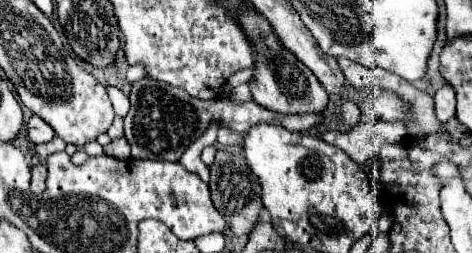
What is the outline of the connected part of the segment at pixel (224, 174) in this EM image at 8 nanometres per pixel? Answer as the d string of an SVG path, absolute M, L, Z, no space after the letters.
M217 150L215 162L211 164L211 200L219 214L227 220L231 232L235 236L249 234L259 220L259 210L263 208L261 202L261 184L257 176L251 172L247 160L241 154L231 154L225 150Z

